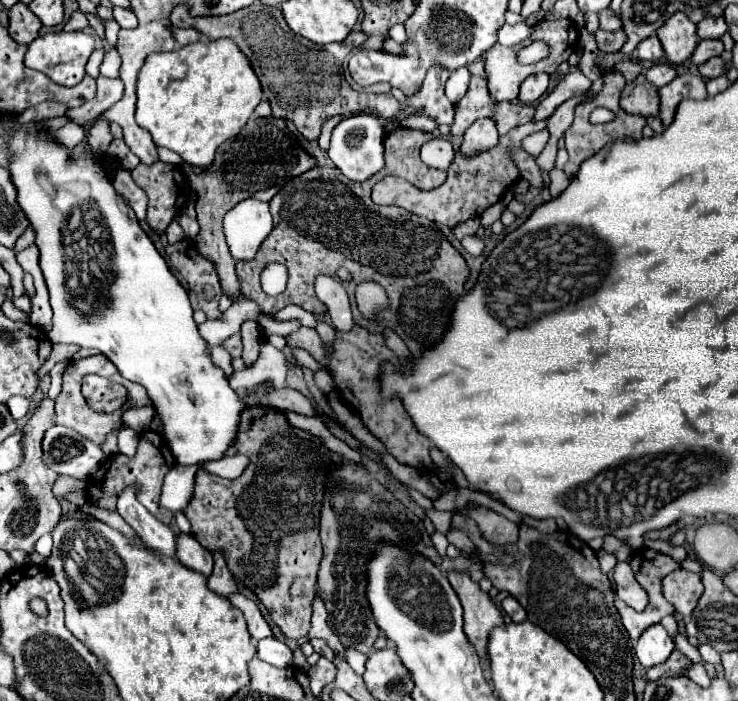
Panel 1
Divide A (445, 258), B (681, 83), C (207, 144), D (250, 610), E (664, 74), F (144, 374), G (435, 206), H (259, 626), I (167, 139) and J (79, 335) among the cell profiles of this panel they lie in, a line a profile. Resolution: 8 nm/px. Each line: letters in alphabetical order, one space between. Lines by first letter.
A
B
C I
D H
E
F J
G

